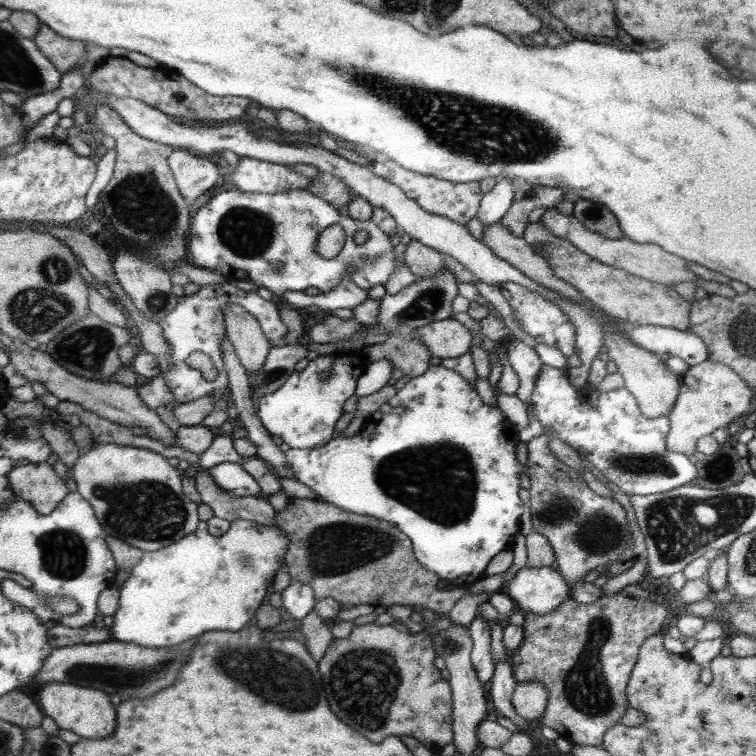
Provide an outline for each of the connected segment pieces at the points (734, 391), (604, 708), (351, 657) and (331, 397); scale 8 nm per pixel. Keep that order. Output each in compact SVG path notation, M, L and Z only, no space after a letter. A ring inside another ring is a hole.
M704 360L701 364L689 366L688 371L680 379L679 395L676 404L672 407L668 420L670 430L666 438L666 448L684 454L697 454L697 440L702 436L712 434L718 428L727 428L729 424L740 416L746 417L752 408L753 389L734 369L720 362Z
M618 593L598 598L593 604L580 604L567 599L554 613L536 615L522 611L518 606L514 613L525 616L523 642L519 647L520 665L513 665L514 678L519 683L542 681L548 689L548 701L542 722L560 732L569 742L600 747L604 733L621 722L629 710L626 688L632 669L638 660L642 642L654 634L664 633L667 628L668 610L660 603L635 600ZM570 634L578 634L576 640Z
M397 621L388 626L376 626L374 623L355 626L348 637L332 639L322 660L318 661L318 670L322 674L330 710L372 742L382 742L388 734L410 734L436 753L453 742L451 686L446 679L440 678L441 665L430 634L411 634Z
M361 353L339 356L318 355L303 372L293 372L278 390L256 400L258 417L272 436L280 436L290 448L313 449L322 447L337 435L339 418L344 413L344 402L355 393L358 379L366 368Z

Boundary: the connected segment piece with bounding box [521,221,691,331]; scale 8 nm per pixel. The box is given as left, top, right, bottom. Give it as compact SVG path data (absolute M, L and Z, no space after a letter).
M541 222L528 224L521 236L528 244L538 245L548 250L550 268L558 278L578 288L580 293L600 309L606 311L618 321L632 326L652 325L670 327L686 331L689 328L691 303L686 301L675 289L652 280L634 276L620 268L614 268L580 251L566 238L558 237L544 227Z

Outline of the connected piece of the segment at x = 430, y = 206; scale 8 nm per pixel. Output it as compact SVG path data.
M384 158L376 159L373 165L372 172L374 174L381 176L398 186L398 188L401 188L408 198L415 200L424 210L444 216L462 225L467 225L478 212L483 193L480 191L479 184L476 182L454 183L434 176L424 176L406 170L402 166L395 164L392 160Z

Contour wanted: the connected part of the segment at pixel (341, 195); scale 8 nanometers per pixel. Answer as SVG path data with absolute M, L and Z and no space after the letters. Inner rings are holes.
M318 169L317 171L318 177L312 178L312 184L306 186L306 189L314 195L322 197L337 209L345 204L348 205L350 199L356 194L338 176L332 176L332 174Z

